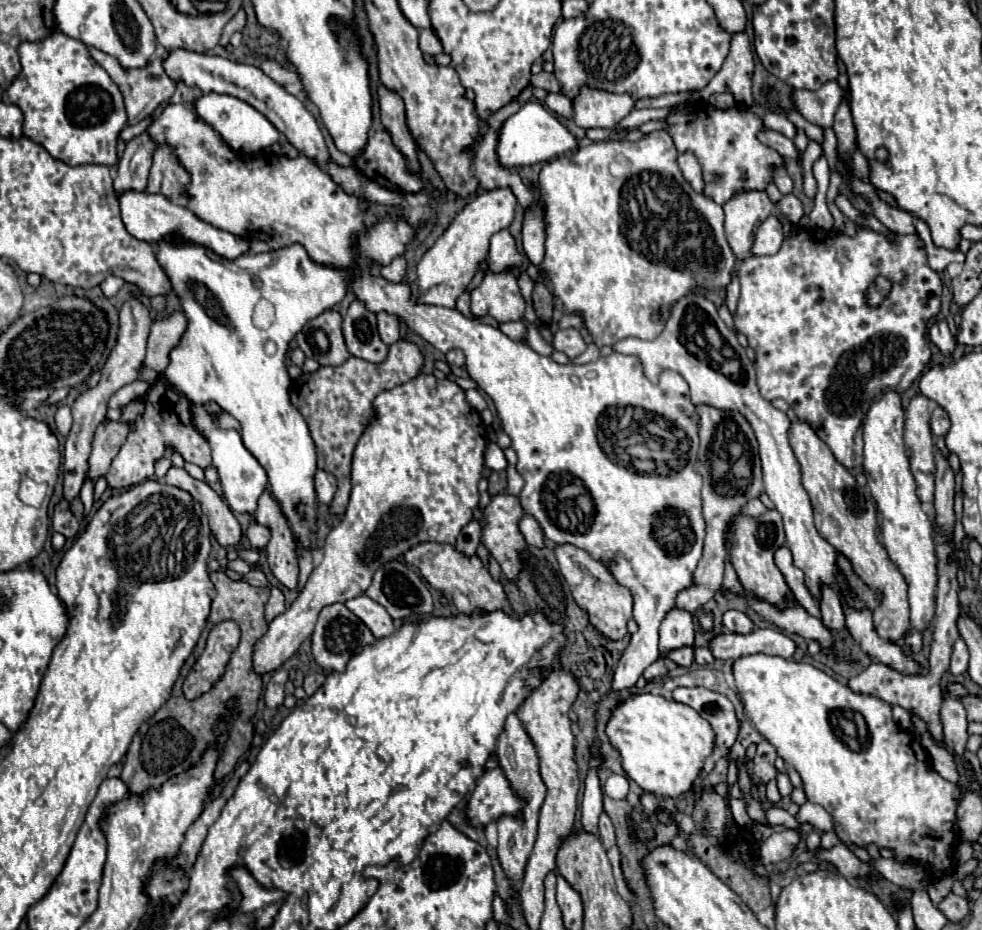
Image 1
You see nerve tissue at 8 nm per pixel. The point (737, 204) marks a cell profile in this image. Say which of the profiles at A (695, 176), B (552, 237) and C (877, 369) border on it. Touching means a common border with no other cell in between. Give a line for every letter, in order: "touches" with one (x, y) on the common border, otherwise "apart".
A: apart
B: touches (726, 237)
C: touches (744, 259)

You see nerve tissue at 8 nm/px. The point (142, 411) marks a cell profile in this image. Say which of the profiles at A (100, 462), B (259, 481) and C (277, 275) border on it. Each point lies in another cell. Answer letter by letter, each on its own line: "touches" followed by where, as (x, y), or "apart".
A: touches (121, 445)
B: touches (202, 434)
C: touches (175, 388)

